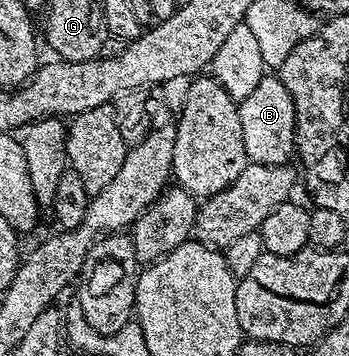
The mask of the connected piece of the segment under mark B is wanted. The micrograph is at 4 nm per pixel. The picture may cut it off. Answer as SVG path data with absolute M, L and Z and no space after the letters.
M265 76L259 87L240 102L239 108L250 162L255 165L290 164L297 153L297 107L280 76Z

